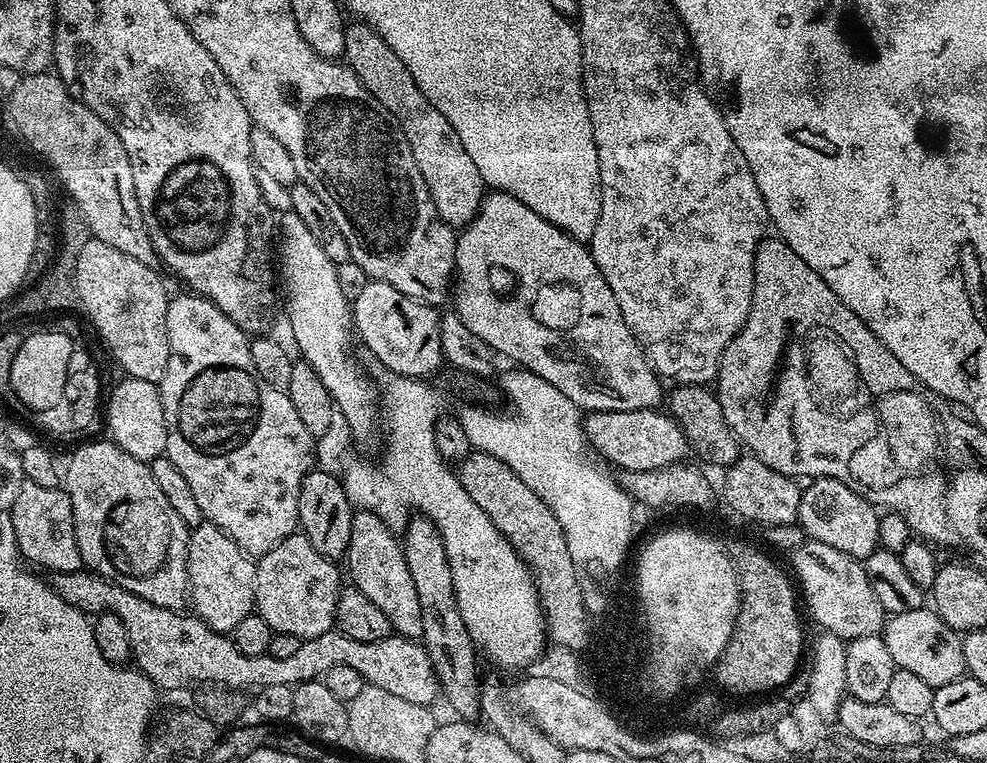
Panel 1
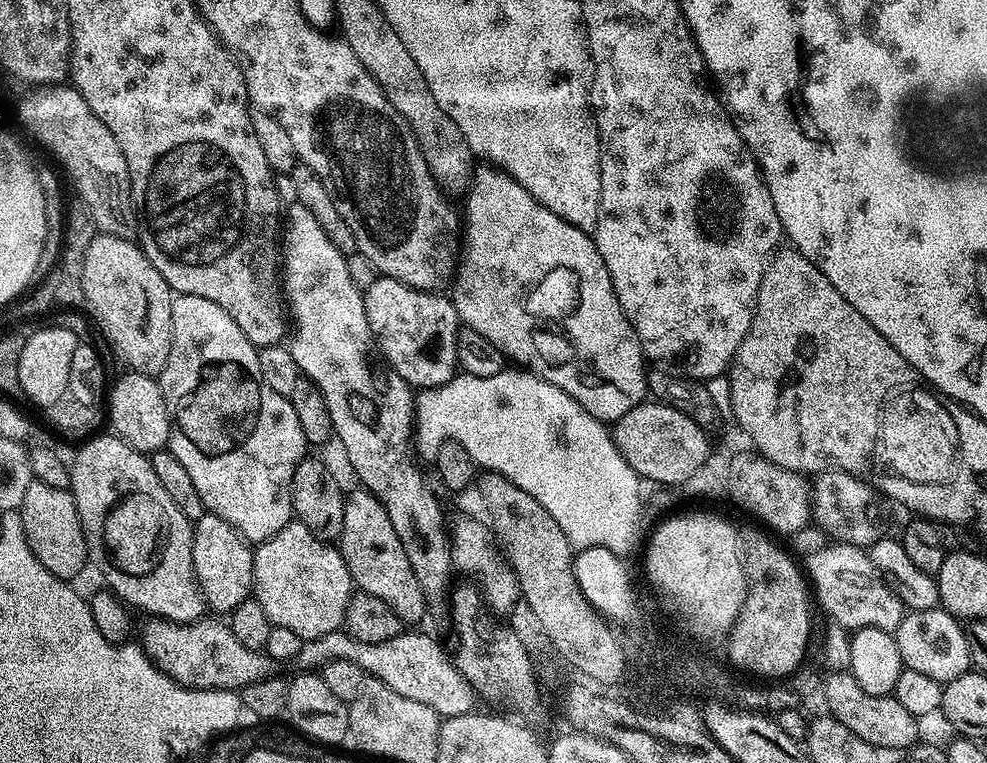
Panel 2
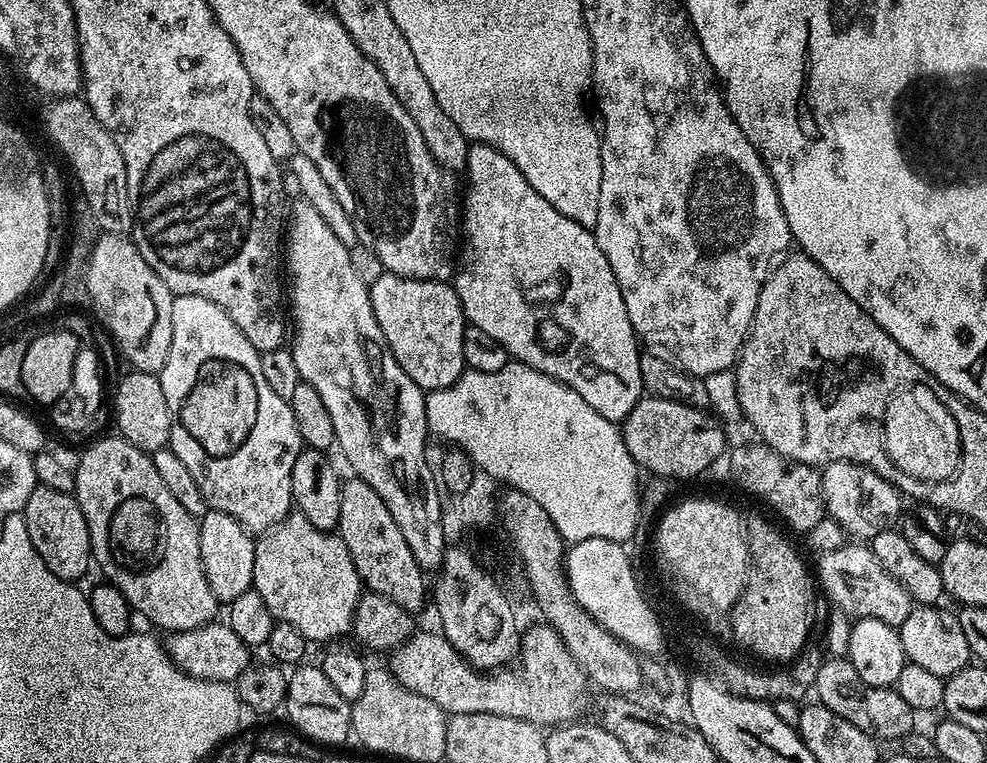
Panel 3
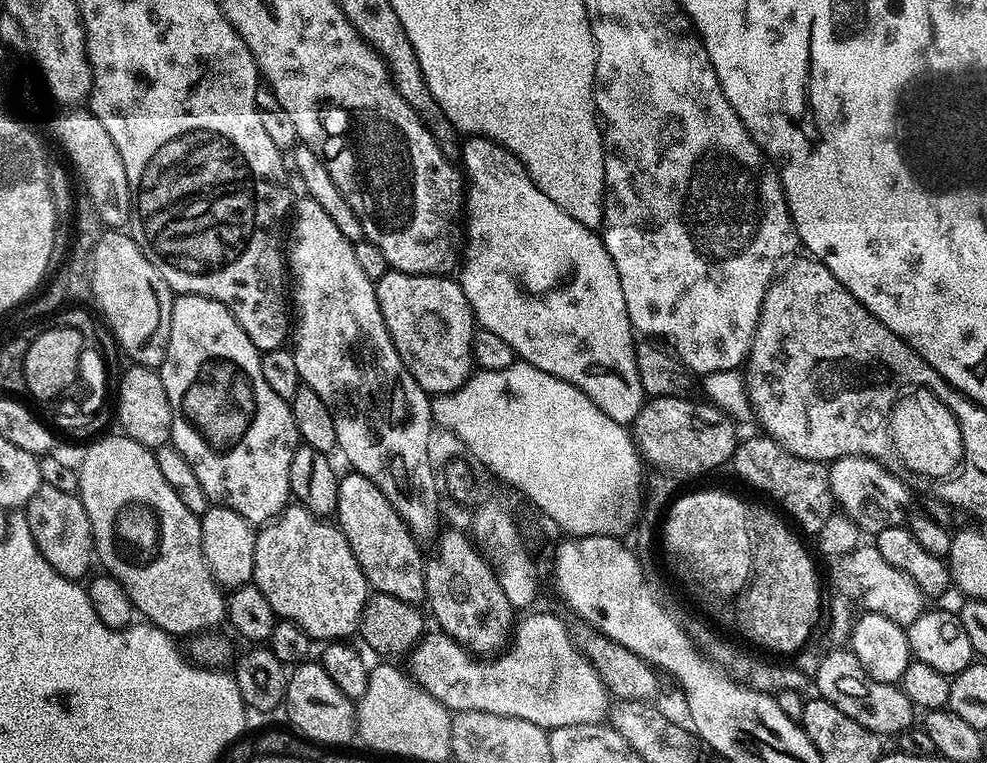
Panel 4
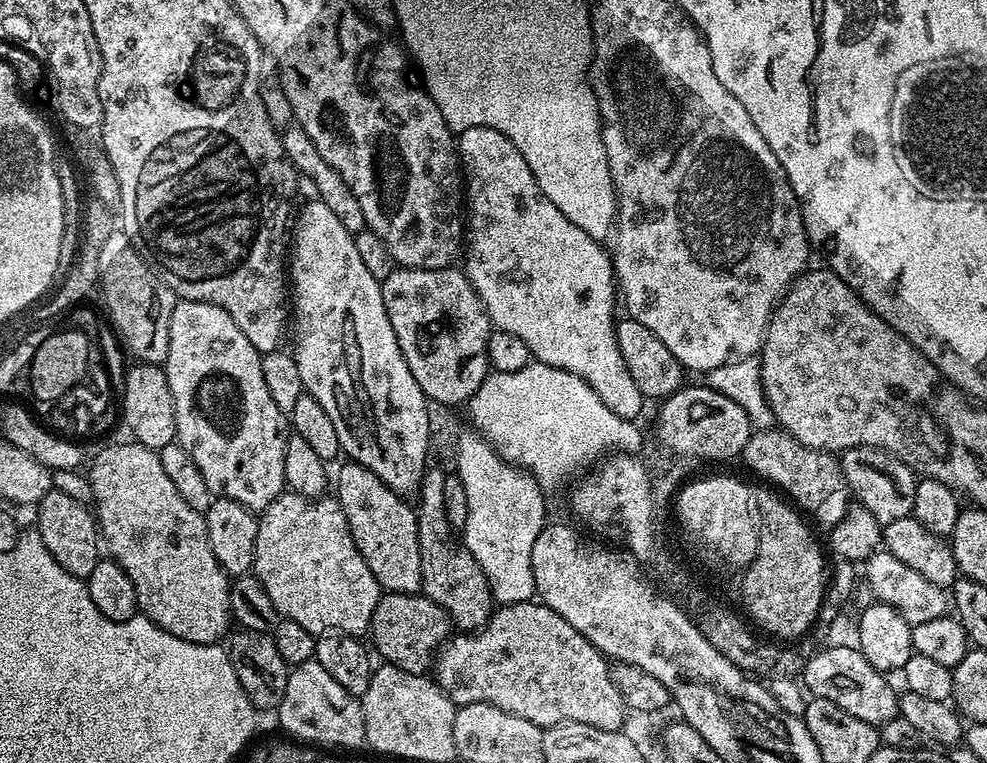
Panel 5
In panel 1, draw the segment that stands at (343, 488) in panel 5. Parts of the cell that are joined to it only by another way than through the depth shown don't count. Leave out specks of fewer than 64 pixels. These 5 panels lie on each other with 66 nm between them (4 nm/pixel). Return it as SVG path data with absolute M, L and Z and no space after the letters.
M353 511L346 563L352 575L351 587L362 590L362 594L366 594L366 598L370 598L370 602L374 602L374 606L378 606L378 610L390 618L393 633L407 640L419 641L424 635L422 606L418 606L418 590L414 590L414 578L410 574L410 566L406 566L404 550L397 533L374 513Z

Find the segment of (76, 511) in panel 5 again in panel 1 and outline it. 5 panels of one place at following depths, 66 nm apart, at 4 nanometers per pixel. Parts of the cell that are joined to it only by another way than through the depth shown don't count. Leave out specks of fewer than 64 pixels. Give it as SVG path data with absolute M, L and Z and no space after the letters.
M24 483L22 490L18 490L18 498L14 498L11 516L11 535L21 557L29 565L37 564L32 566L37 569L48 568L52 572L78 572L85 567L82 554L78 550L78 538L74 534L74 510L64 488Z

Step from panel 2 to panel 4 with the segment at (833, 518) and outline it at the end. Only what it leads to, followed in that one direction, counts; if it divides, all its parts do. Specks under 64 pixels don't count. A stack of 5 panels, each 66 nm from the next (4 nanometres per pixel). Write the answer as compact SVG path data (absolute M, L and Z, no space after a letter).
M843 456L831 461L828 473L839 511L855 521L863 533L875 534L907 521L913 493L904 481L876 460L868 456Z

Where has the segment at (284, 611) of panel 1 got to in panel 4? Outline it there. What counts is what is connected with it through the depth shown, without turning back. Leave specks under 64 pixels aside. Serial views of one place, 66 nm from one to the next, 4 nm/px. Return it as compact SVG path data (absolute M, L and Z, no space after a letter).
M303 506L285 508L275 520L256 532L251 583L266 594L279 619L302 626L302 630L306 630L306 634L316 642L355 637L370 595L368 579L358 558L354 558L354 550L350 550L350 542L346 542L346 534L342 534L340 527L331 519L315 516Z

